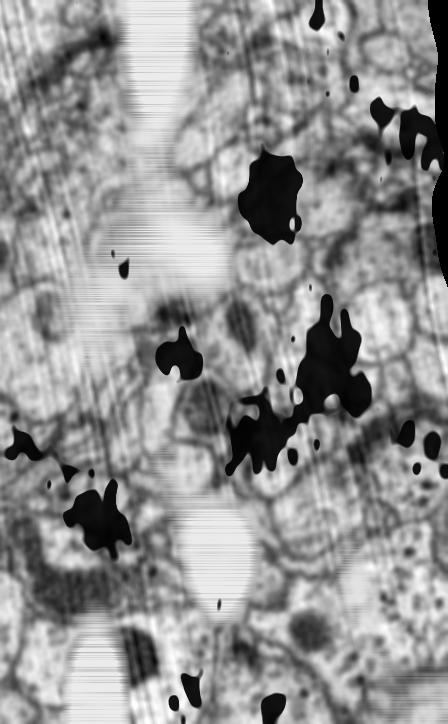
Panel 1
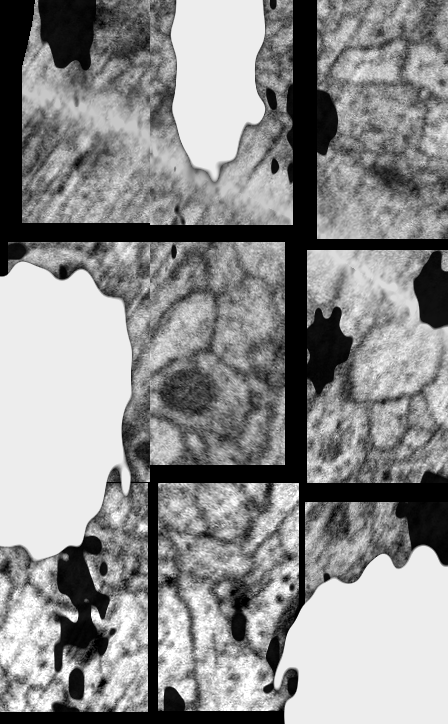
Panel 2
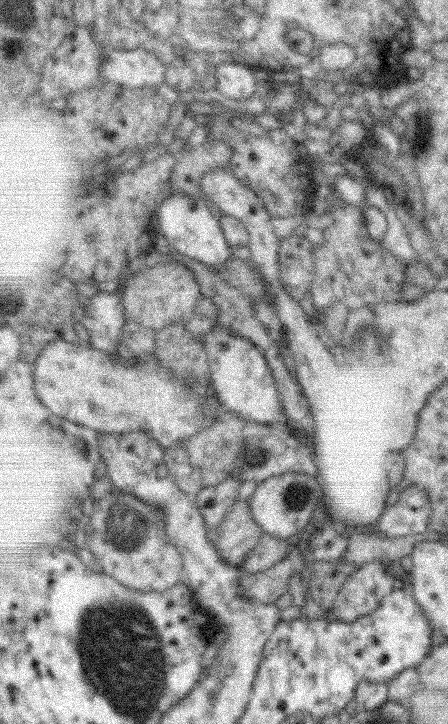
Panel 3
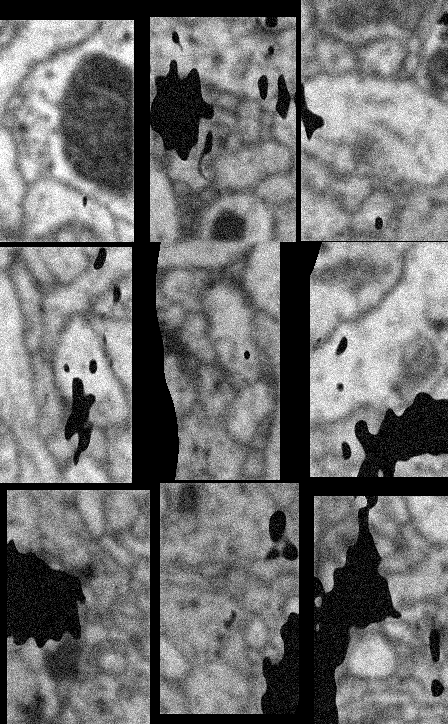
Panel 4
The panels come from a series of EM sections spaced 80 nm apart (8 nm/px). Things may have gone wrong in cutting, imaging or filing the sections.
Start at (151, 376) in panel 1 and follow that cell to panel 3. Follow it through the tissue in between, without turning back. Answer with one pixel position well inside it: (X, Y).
(239, 367)

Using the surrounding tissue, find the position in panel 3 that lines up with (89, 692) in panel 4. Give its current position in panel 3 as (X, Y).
(353, 17)

